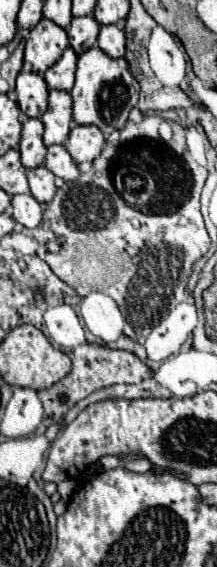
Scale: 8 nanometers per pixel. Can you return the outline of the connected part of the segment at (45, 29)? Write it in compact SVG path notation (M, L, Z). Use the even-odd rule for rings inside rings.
M42 19L26 39L24 47L24 61L30 65L34 73L44 73L48 67L52 67L64 49L68 47L68 35L62 27L56 27L54 23L48 23L48 19Z

